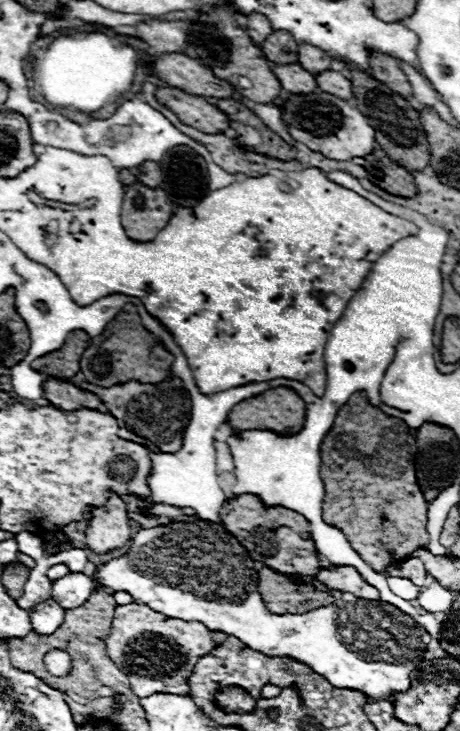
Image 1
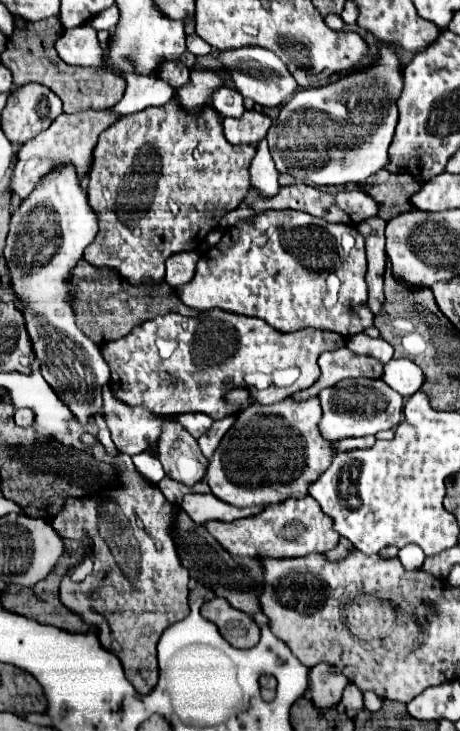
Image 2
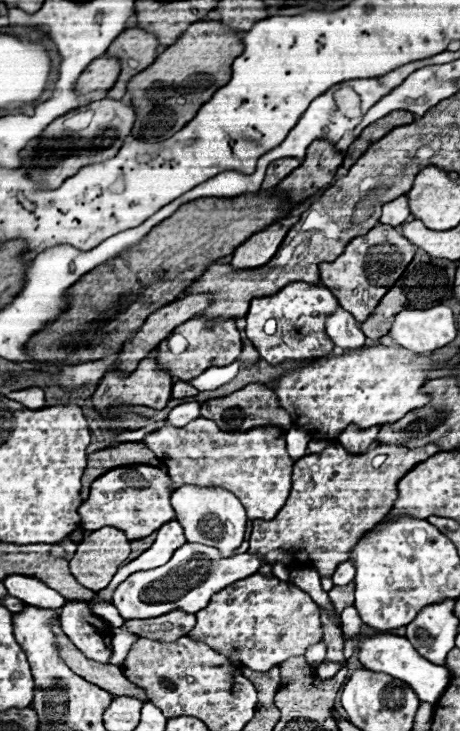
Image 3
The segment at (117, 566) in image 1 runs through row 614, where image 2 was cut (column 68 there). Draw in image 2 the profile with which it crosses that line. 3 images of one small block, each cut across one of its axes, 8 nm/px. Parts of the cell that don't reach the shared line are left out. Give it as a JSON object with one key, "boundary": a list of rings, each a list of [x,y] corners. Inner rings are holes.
{"boundary":[[[66,164],[66,168],[58,168],[58,172],[50,172],[46,180],[12,212],[10,218],[10,232],[4,248],[6,264],[10,270],[10,286],[20,302],[20,312],[26,320],[26,330],[34,348],[36,358],[40,360],[40,372],[50,388],[58,394],[58,398],[70,408],[70,412],[86,426],[88,418],[102,416],[102,388],[110,380],[110,368],[100,354],[100,346],[94,344],[78,326],[74,318],[74,292],[68,284],[72,270],[76,268],[78,260],[82,258],[84,248],[94,240],[98,232],[98,216],[88,204],[88,196],[78,184],[74,176],[74,168]]]}

